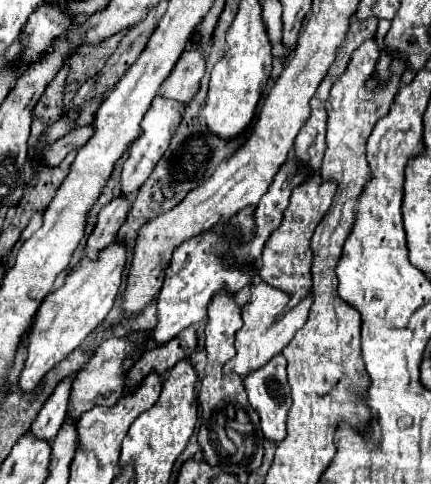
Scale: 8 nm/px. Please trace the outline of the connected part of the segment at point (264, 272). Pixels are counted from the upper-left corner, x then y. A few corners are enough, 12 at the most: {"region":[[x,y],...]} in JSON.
{"region":[[318,173],[292,191],[258,277],[290,295],[310,291],[310,237],[336,185]]}

